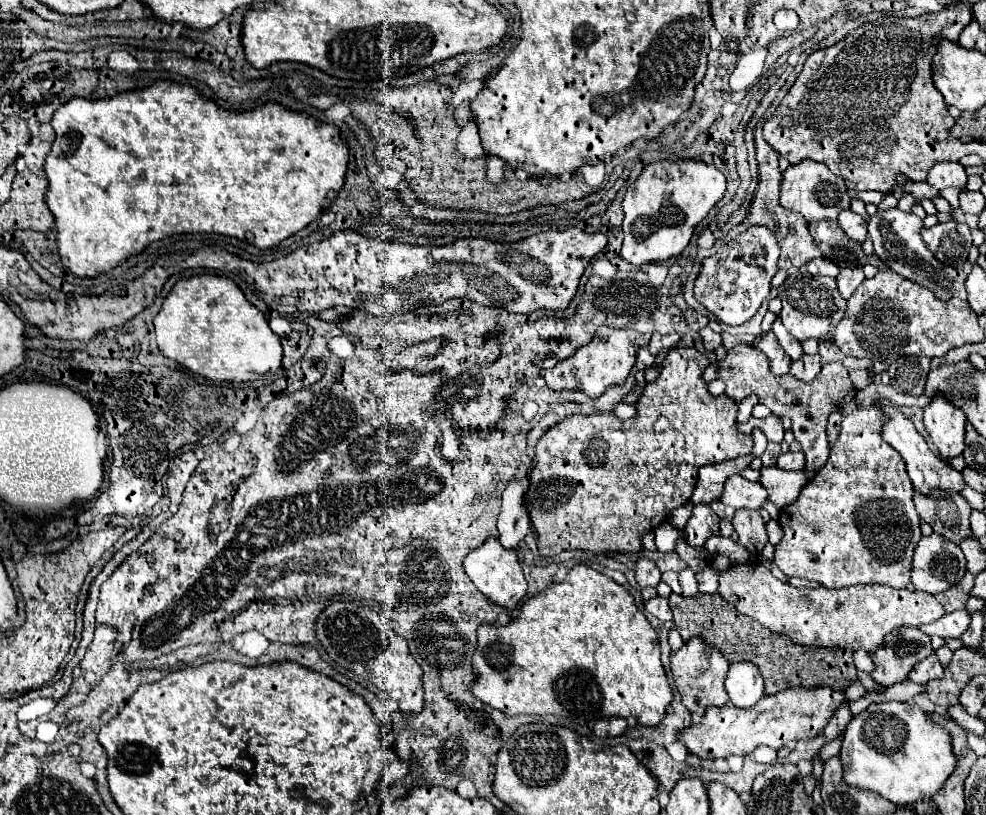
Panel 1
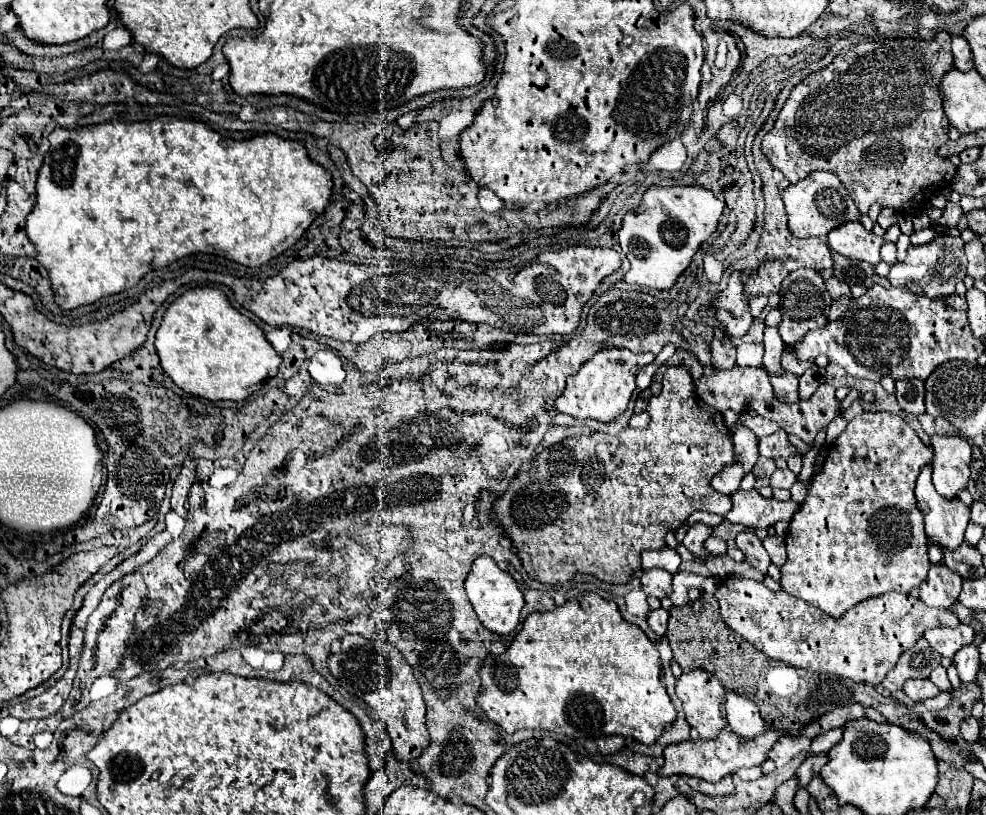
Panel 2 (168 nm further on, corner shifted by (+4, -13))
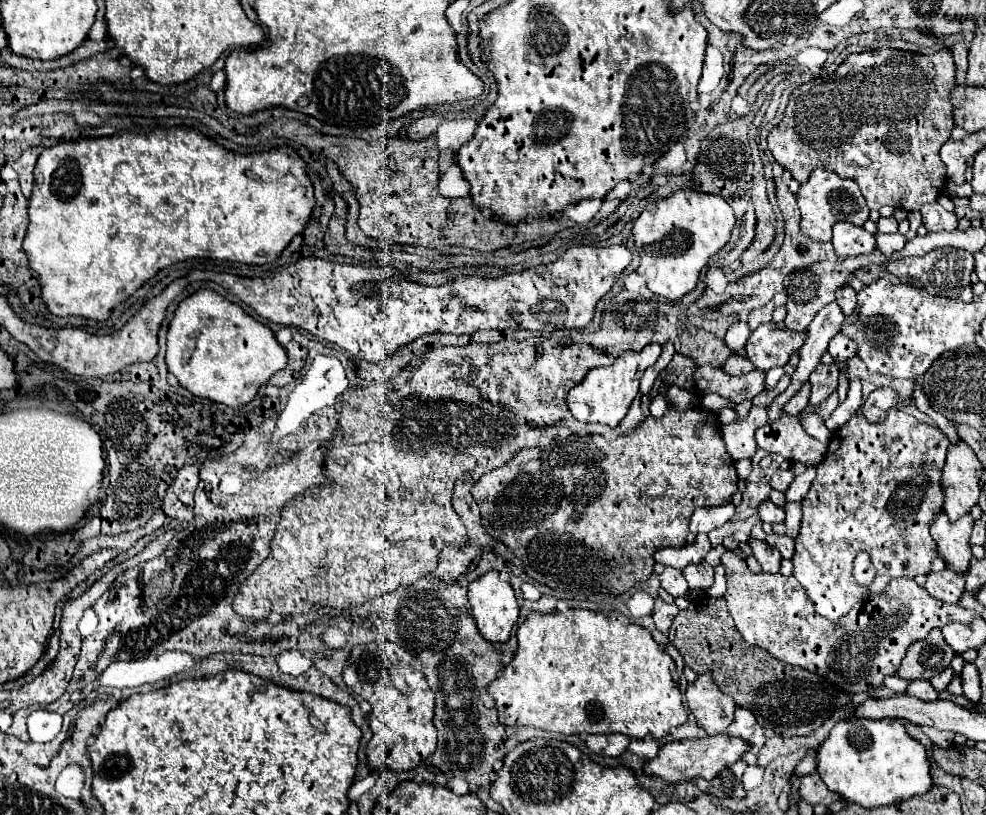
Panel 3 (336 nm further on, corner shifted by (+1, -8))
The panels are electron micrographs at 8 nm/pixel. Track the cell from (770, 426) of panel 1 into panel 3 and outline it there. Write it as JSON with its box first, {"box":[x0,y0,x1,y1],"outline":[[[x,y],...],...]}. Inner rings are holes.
{"box":[756,413,826,467],"outline":[[[786,413],[778,421],[758,427],[756,443],[768,453],[778,453],[788,461],[800,461],[806,467],[816,467],[826,455],[826,445],[810,437],[798,419]]]}

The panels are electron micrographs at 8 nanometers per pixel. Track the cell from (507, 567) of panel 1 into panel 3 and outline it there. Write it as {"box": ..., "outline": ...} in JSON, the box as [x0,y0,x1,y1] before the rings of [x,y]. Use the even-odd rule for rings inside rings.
{"box":[468,571,520,643],"outline":[[[488,571],[480,579],[470,583],[470,587],[468,587],[468,603],[470,603],[472,615],[474,615],[476,627],[478,627],[480,635],[486,641],[490,641],[490,643],[504,643],[504,641],[508,641],[510,631],[512,631],[512,627],[518,621],[520,609],[518,609],[512,585],[502,581],[498,571]]]}

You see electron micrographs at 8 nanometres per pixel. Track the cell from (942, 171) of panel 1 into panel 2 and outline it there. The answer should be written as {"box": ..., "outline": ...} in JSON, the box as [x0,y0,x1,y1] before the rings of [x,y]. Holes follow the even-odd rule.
{"box":[937,198,963,226],"outline":[[[947,198],[947,204],[945,204],[945,210],[943,210],[943,216],[937,220],[937,224],[941,226],[957,226],[959,218],[963,216],[963,210],[959,204],[951,202],[951,198]]]}

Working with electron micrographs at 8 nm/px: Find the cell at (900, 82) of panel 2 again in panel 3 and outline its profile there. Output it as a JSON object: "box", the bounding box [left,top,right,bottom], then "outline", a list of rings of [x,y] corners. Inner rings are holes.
{"box":[768,49,956,211],"outline":[[[868,49],[850,55],[836,69],[834,79],[814,79],[790,95],[782,123],[768,135],[768,149],[798,183],[806,183],[814,169],[826,167],[840,177],[856,181],[870,209],[884,205],[906,211],[920,209],[924,203],[934,203],[948,181],[940,147],[950,139],[954,127],[950,101],[950,91],[956,85],[954,75],[956,69],[948,49],[930,57],[898,49]]]}

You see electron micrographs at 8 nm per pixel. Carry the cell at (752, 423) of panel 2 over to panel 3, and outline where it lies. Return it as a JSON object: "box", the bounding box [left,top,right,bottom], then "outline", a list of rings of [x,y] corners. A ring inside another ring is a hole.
{"box":[768,301,844,421],"outline":[[[834,301],[826,307],[822,307],[818,311],[816,319],[812,319],[812,323],[808,327],[808,339],[806,339],[806,343],[802,345],[802,351],[800,351],[800,363],[798,363],[796,371],[792,373],[792,381],[790,381],[788,389],[772,401],[768,421],[776,421],[776,419],[782,417],[786,401],[790,397],[794,397],[800,391],[800,387],[808,381],[810,373],[820,363],[822,353],[828,349],[830,339],[840,331],[842,321],[844,321],[844,315],[842,315],[840,307]]]}

